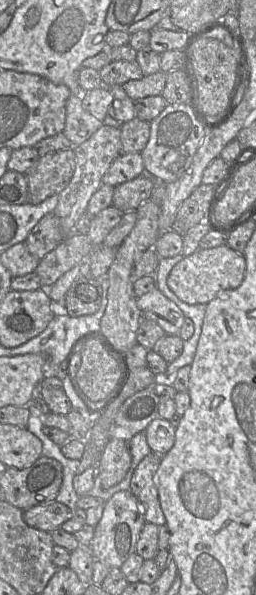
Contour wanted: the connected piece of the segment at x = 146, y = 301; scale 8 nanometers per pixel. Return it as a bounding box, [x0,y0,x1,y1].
[137,288,185,335]

